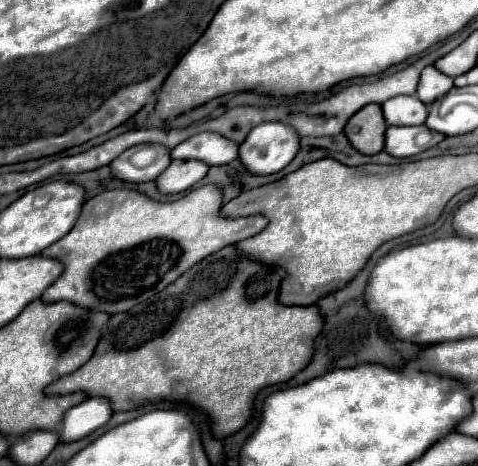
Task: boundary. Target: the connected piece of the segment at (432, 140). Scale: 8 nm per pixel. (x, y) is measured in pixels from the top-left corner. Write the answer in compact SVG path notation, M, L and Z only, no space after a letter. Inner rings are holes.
M389 126L385 132L385 152L395 158L409 158L437 146L445 136L421 126Z

